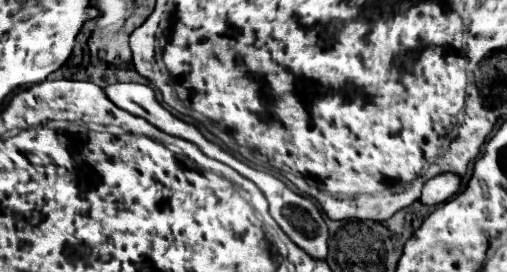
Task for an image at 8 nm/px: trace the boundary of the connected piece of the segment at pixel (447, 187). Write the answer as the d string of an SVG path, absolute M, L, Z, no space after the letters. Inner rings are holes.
M440 174L432 180L428 180L422 188L422 196L420 202L424 206L436 206L436 204L444 204L448 198L452 198L456 194L460 186L460 178L454 174Z

